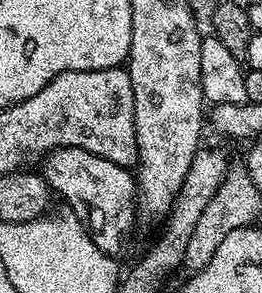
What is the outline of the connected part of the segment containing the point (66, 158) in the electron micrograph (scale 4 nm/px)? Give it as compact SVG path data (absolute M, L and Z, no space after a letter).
M76 147L55 149L46 154L44 164L46 184L70 204L69 212L82 222L92 243L108 255L118 255L136 222L135 174L125 165L117 165Z

